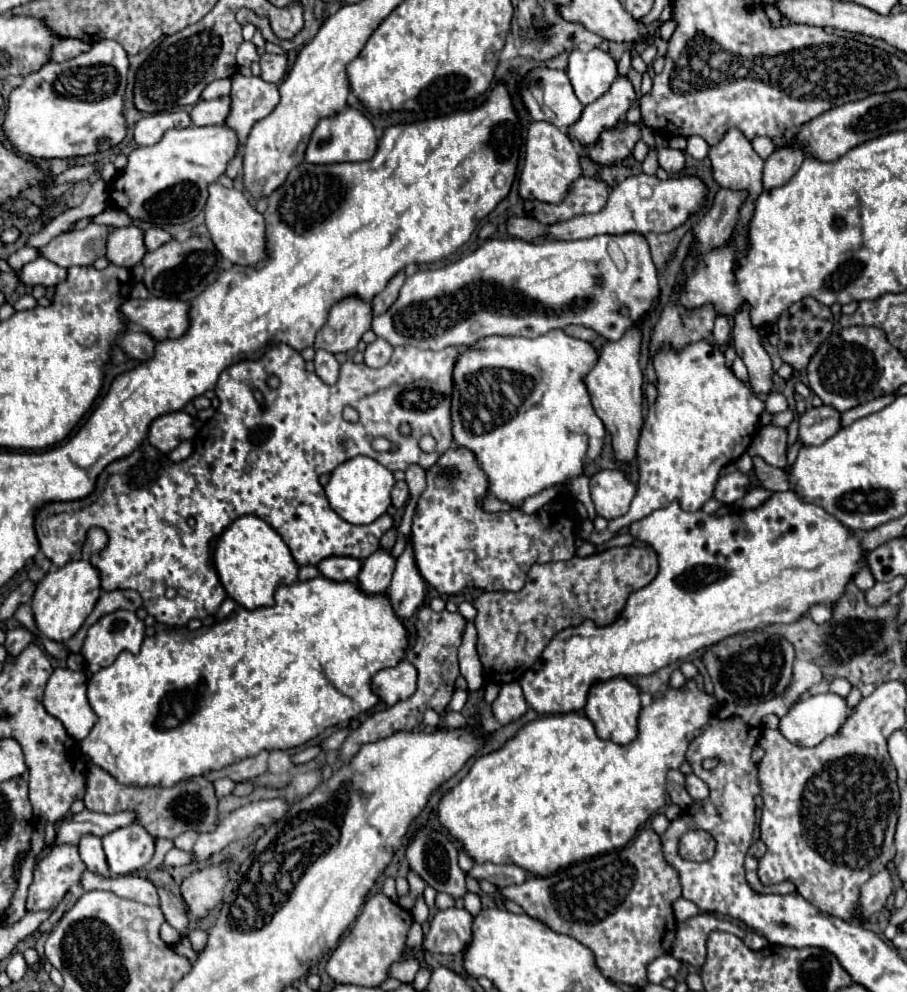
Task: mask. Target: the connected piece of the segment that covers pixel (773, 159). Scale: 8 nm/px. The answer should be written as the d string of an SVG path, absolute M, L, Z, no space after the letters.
M789 144L775 148L775 152L765 160L763 186L771 190L771 188L779 188L787 184L795 176L803 160L805 160L805 154Z

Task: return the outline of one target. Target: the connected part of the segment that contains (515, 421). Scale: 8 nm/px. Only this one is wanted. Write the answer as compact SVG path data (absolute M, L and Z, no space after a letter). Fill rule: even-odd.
M551 330L539 338L523 336L491 336L463 350L457 358L453 380L453 440L459 446L467 446L479 458L479 466L489 476L489 492L499 500L519 506L527 496L541 492L543 488L565 484L571 478L583 474L583 468L599 456L603 448L605 428L595 414L589 392L581 386L581 378L587 374L585 366L593 366L599 352L591 342L567 336L563 330ZM471 416L479 420L479 428L471 428Z

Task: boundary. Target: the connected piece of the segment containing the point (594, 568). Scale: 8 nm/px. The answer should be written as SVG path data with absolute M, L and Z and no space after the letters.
M623 546L587 558L535 564L519 592L483 592L475 600L477 616L473 622L481 638L477 652L485 668L485 680L493 684L519 680L563 628L577 626L587 618L597 626L611 624L623 610L627 596L647 586L655 574L657 554L651 548Z

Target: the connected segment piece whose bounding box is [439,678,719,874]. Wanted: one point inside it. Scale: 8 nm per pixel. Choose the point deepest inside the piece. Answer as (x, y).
(556, 793)

